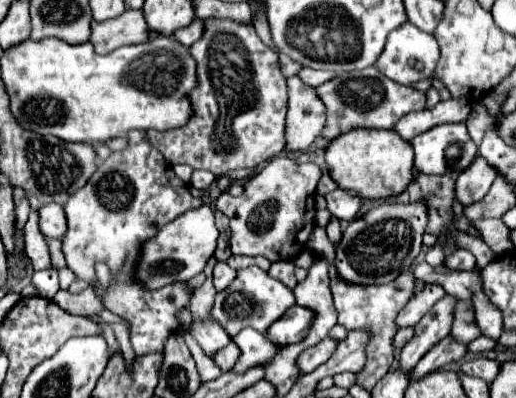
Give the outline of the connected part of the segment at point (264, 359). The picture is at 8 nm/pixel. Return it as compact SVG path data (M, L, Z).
M250 329L242 331L234 337L236 345L240 347L240 373L252 369L252 367L264 367L274 359L280 345L274 345L266 335Z

